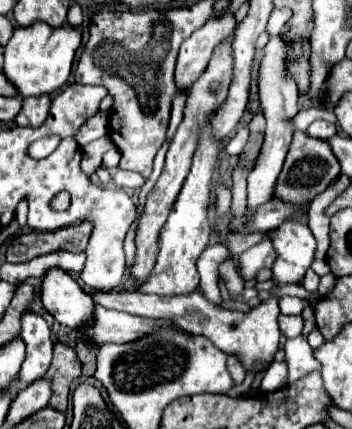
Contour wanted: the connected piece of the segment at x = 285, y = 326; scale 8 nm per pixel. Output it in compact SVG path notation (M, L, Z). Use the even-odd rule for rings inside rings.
M279 315L279 327L287 339L293 339L303 331L303 319L301 315Z

